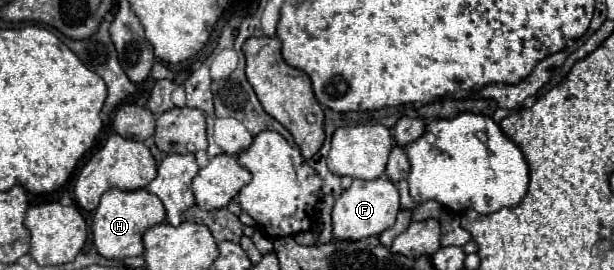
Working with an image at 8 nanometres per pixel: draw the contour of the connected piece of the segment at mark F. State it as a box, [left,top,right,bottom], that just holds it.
[333,176,399,240]

